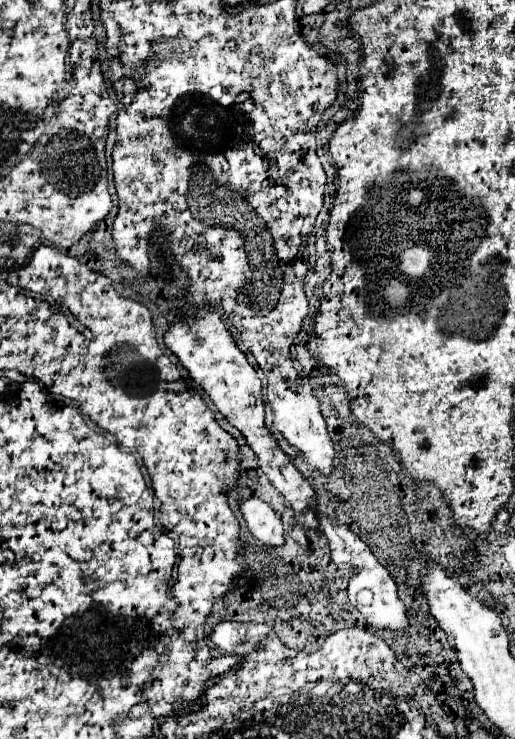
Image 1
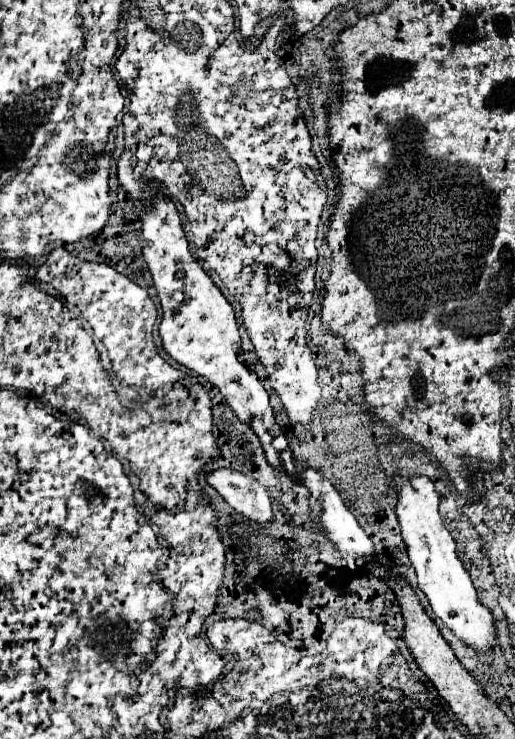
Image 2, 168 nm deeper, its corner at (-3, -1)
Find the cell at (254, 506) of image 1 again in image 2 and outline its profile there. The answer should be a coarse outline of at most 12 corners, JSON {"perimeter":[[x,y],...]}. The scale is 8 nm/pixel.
{"perimeter":[[230,468],[206,480],[244,518],[274,520],[270,496]]}

